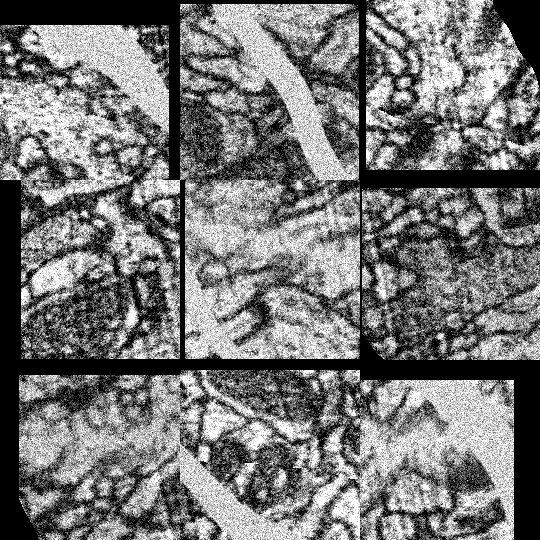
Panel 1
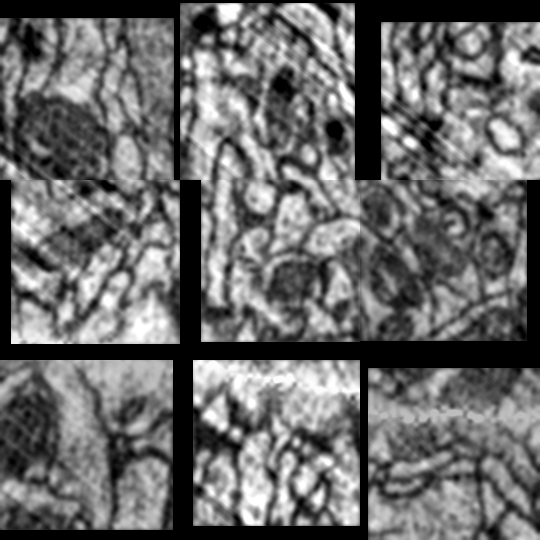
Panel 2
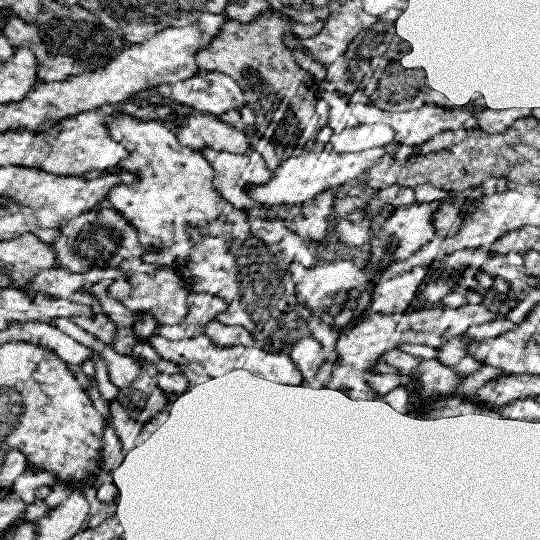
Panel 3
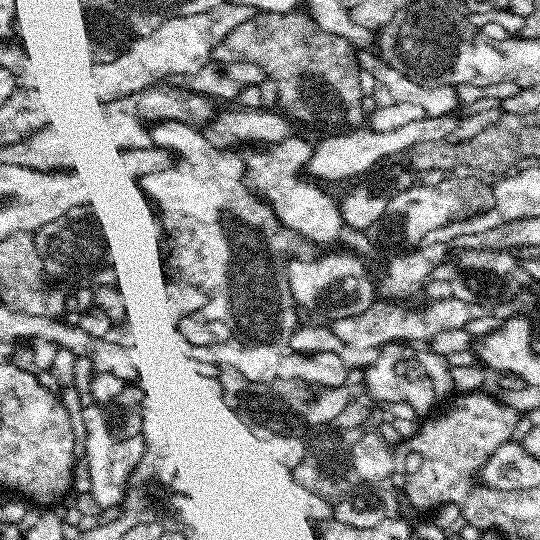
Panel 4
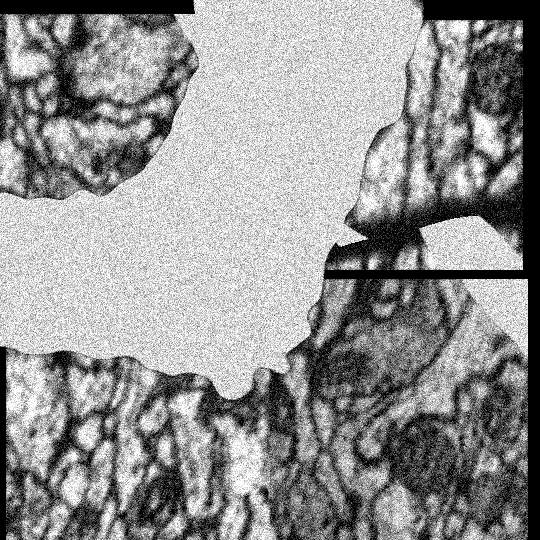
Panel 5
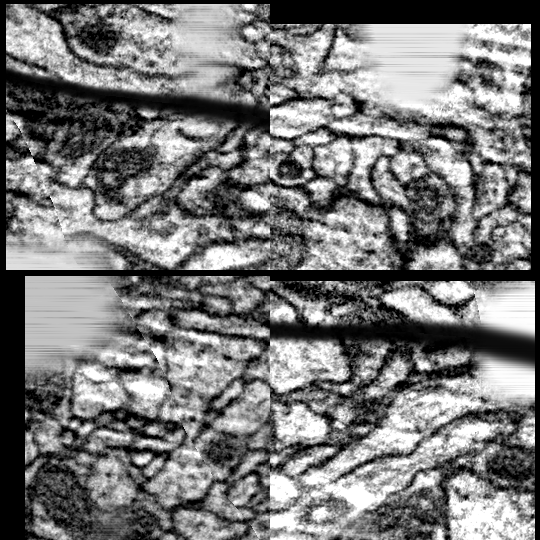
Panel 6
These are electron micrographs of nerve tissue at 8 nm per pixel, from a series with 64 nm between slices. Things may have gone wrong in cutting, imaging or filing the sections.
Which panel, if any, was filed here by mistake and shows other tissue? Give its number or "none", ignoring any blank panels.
none

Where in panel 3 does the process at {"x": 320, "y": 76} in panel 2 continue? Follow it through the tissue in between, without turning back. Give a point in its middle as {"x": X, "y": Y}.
{"x": 496, "y": 330}

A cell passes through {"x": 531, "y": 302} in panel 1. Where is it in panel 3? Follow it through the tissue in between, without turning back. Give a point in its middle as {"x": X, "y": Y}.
{"x": 444, "y": 141}

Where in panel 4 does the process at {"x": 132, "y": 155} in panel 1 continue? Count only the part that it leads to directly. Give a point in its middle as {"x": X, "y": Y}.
{"x": 407, "y": 428}

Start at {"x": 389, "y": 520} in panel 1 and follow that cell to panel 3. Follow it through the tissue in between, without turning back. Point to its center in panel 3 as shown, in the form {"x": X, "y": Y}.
{"x": 352, "y": 235}

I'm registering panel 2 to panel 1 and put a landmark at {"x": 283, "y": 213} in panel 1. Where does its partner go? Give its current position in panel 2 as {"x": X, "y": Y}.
{"x": 280, "y": 435}

